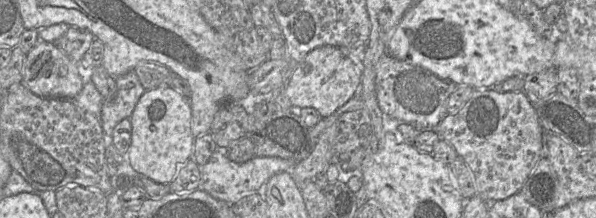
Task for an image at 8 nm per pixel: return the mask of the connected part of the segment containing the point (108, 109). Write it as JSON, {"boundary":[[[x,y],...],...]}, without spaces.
{"boundary":[[[132,71],[115,78],[115,84],[116,95],[112,100],[104,100],[99,116],[105,147],[112,144],[114,127],[121,120],[129,119],[137,101],[145,92]]]}

